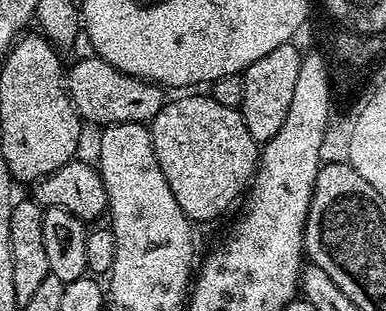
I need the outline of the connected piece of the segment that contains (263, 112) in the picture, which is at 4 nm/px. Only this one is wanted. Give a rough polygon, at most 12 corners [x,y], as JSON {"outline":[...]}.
{"outline":[[278,45],[242,72],[239,112],[268,142],[298,81],[302,51]]}

